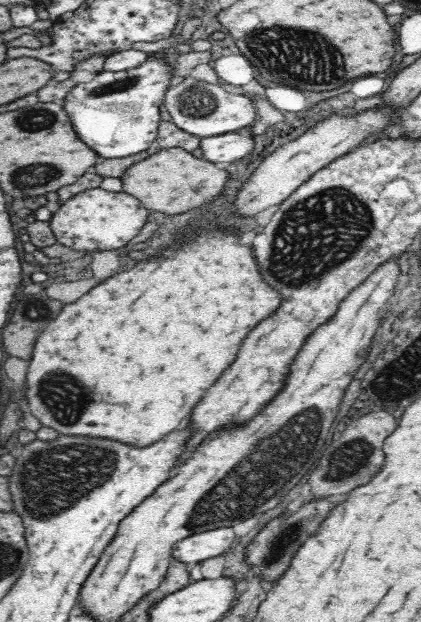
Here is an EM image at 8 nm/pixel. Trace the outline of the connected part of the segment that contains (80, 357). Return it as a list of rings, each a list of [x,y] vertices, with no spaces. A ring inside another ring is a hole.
[[[212,228],[198,230],[192,236],[186,236],[182,246],[170,244],[168,250],[172,256],[157,256],[150,259],[137,260],[133,268],[122,271],[94,285],[84,296],[75,302],[65,304],[63,310],[50,320],[44,332],[37,338],[33,355],[26,374],[25,393],[29,412],[44,426],[54,428],[59,434],[77,434],[78,436],[94,436],[94,438],[114,438],[132,446],[148,446],[158,438],[164,438],[168,432],[181,428],[194,410],[194,406],[204,398],[206,390],[222,376],[222,372],[236,360],[236,354],[248,336],[248,332],[266,316],[270,316],[280,306],[280,294],[274,292],[260,276],[256,258],[252,256],[252,246],[238,244],[240,230],[230,228]]]

